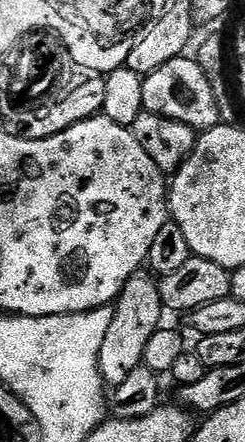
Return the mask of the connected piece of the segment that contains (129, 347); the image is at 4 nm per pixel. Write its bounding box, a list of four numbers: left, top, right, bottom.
[99,272,163,388]

